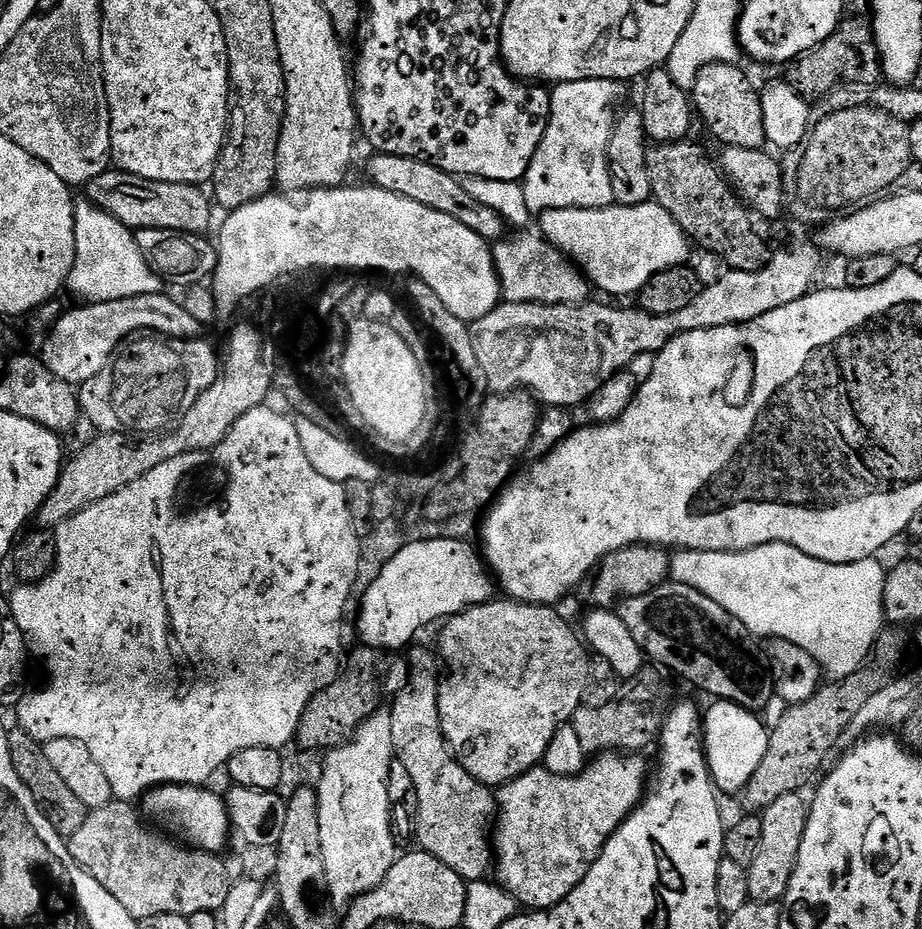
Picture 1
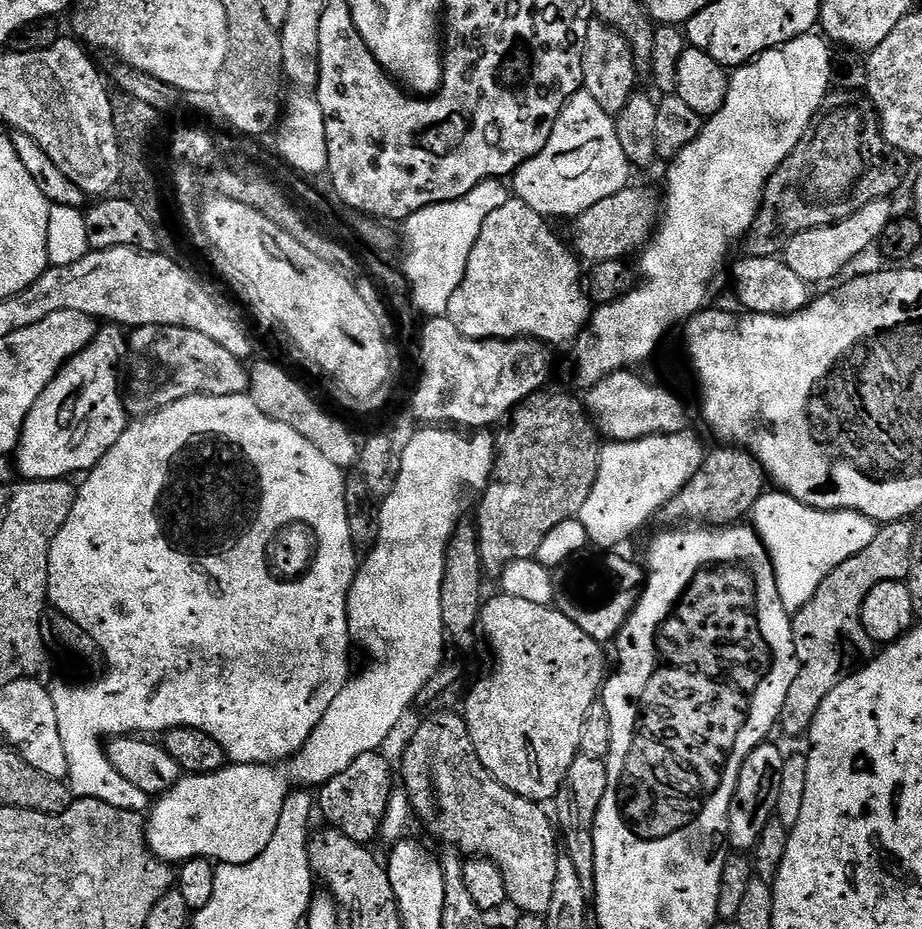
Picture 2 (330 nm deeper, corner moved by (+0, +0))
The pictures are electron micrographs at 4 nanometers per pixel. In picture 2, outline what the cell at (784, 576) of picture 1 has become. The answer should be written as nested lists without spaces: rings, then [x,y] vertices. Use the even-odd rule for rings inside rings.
[[[779,490],[765,491],[764,495],[758,498],[758,502],[754,502],[750,513],[750,524],[756,529],[756,533],[760,535],[760,541],[764,543],[769,556],[772,557],[780,601],[789,614],[802,610],[802,606],[806,606],[806,602],[814,598],[814,590],[822,586],[824,579],[842,562],[846,562],[846,558],[858,554],[858,550],[866,550],[866,546],[874,542],[878,531],[877,521],[871,520],[869,516],[863,516],[861,512],[818,510],[806,506],[795,500],[793,496],[787,496]]]

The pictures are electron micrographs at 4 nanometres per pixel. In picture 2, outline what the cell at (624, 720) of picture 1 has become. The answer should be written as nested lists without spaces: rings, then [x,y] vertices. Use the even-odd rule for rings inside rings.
[[[583,754],[576,756],[568,771],[568,777],[564,780],[564,786],[560,790],[558,797],[560,809],[554,812],[555,819],[558,821],[558,832],[562,837],[563,851],[574,862],[574,868],[578,870],[578,878],[582,878],[582,886],[587,890],[593,887],[596,879],[594,826],[596,812],[600,809],[607,785],[608,765],[601,757]]]

